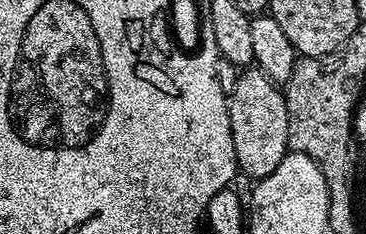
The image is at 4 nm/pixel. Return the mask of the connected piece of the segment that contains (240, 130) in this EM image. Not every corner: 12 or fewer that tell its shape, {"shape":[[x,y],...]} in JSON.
{"shape":[[260,68],[227,93],[240,175],[267,178],[289,151],[284,91]]}

